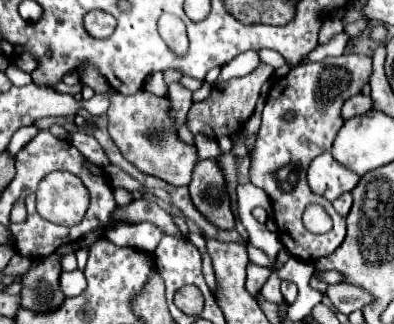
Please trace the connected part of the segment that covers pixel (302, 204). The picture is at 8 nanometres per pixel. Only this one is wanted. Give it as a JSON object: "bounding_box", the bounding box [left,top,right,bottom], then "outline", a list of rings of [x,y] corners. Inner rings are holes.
{"bounding_box":[250,54,370,262],"outline":[[[342,54],[338,58],[326,58],[322,62],[292,68],[288,76],[278,78],[272,84],[272,90],[268,94],[262,112],[262,126],[254,150],[250,154],[250,182],[268,194],[272,202],[274,222],[278,226],[278,238],[284,244],[284,248],[304,262],[314,262],[322,256],[332,254],[346,236],[346,220],[332,208],[332,204],[326,198],[310,192],[306,182],[306,168],[314,156],[332,148],[334,136],[342,126],[342,104],[354,94],[358,94],[364,88],[364,84],[370,82],[370,74],[370,56]],[[286,112],[296,114],[292,122],[282,120]],[[310,204],[318,204],[330,214],[334,222],[334,228],[330,232],[314,234],[304,228],[302,212]]]}

